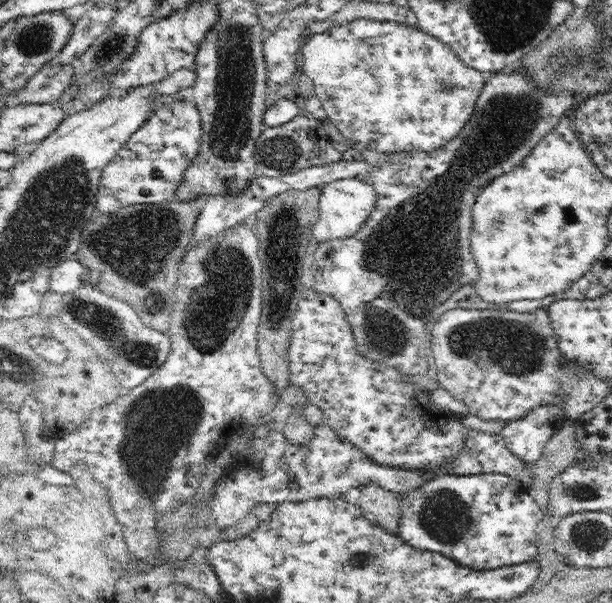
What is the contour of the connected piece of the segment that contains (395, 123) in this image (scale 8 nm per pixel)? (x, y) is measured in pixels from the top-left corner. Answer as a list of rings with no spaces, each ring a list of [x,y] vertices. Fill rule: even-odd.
[[[354,19],[344,25],[334,25],[324,33],[316,31],[316,33],[308,35],[303,43],[302,54],[304,61],[302,72],[313,81],[315,96],[321,101],[327,115],[326,122],[332,122],[339,129],[340,134],[350,141],[350,146],[360,152],[364,149],[373,149],[380,153],[411,152],[414,150],[430,153],[438,147],[443,147],[461,133],[466,121],[472,117],[476,101],[485,83],[484,77],[480,74],[481,71],[462,62],[458,54],[448,44],[442,43],[438,38],[422,31],[418,25],[408,26],[404,21]]]

